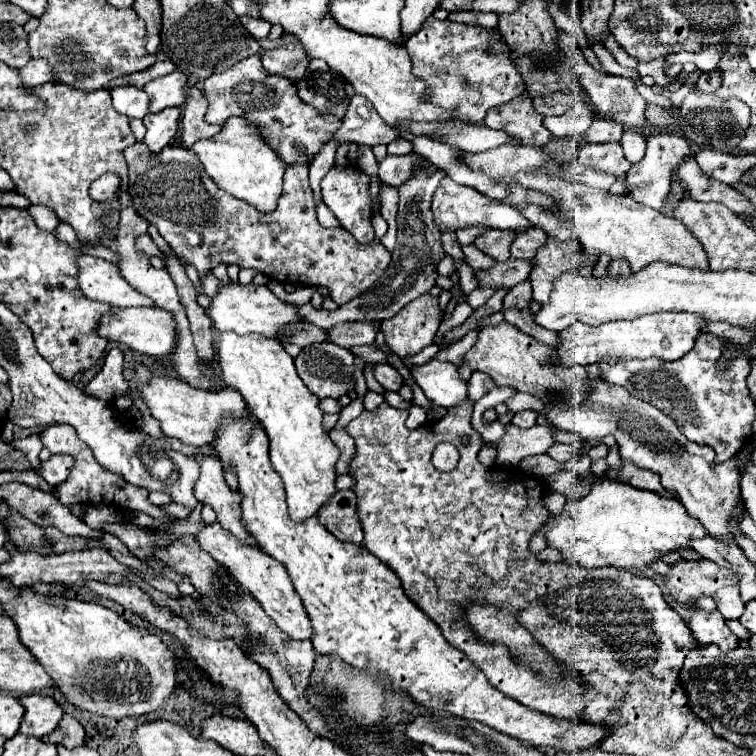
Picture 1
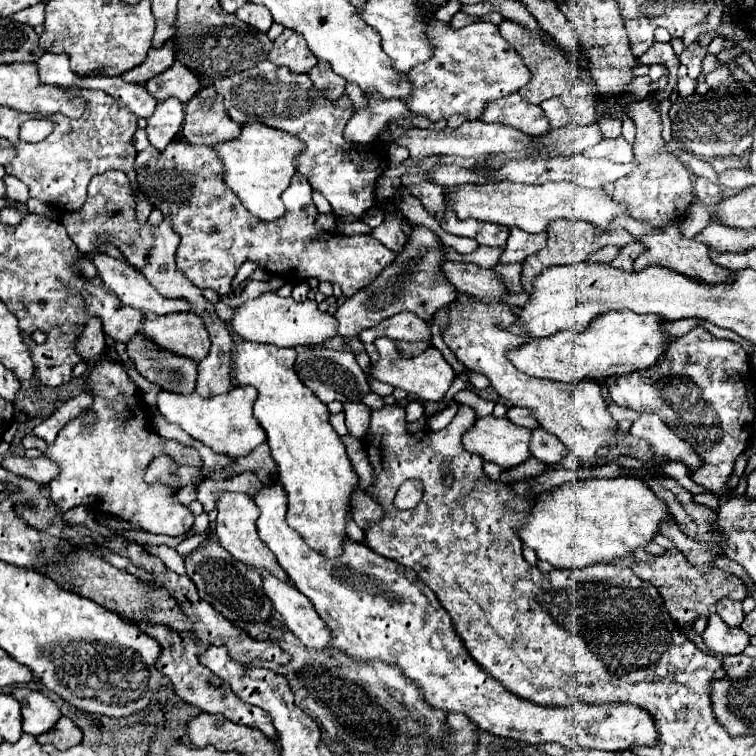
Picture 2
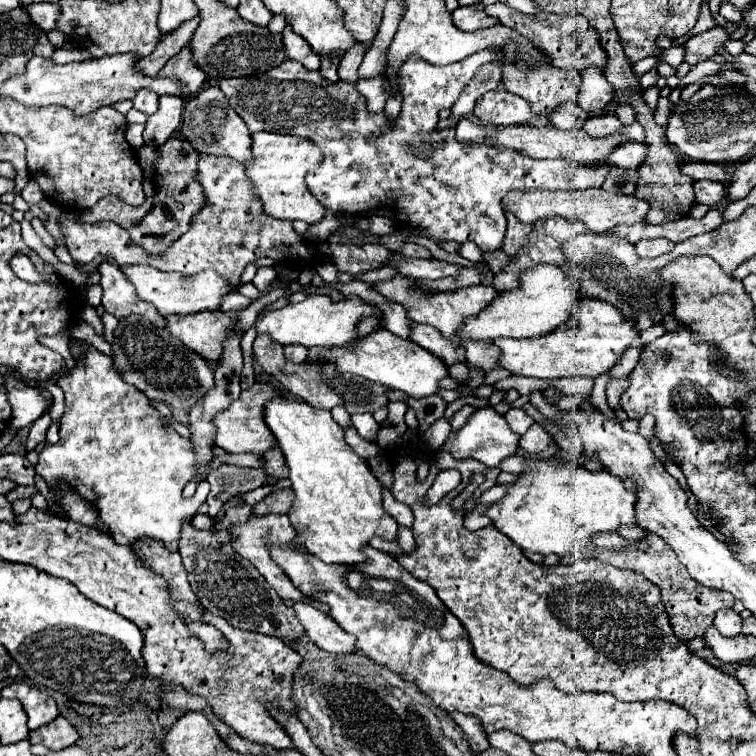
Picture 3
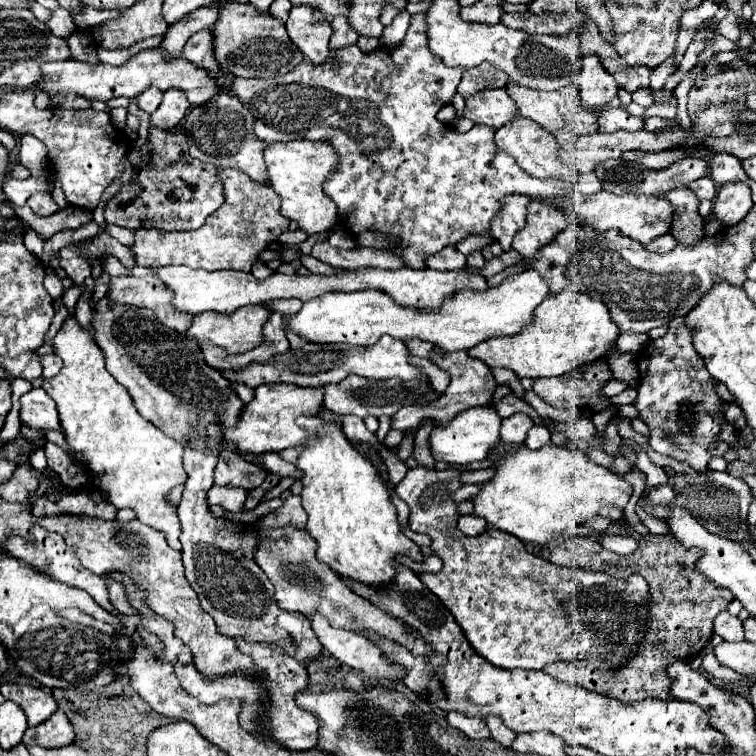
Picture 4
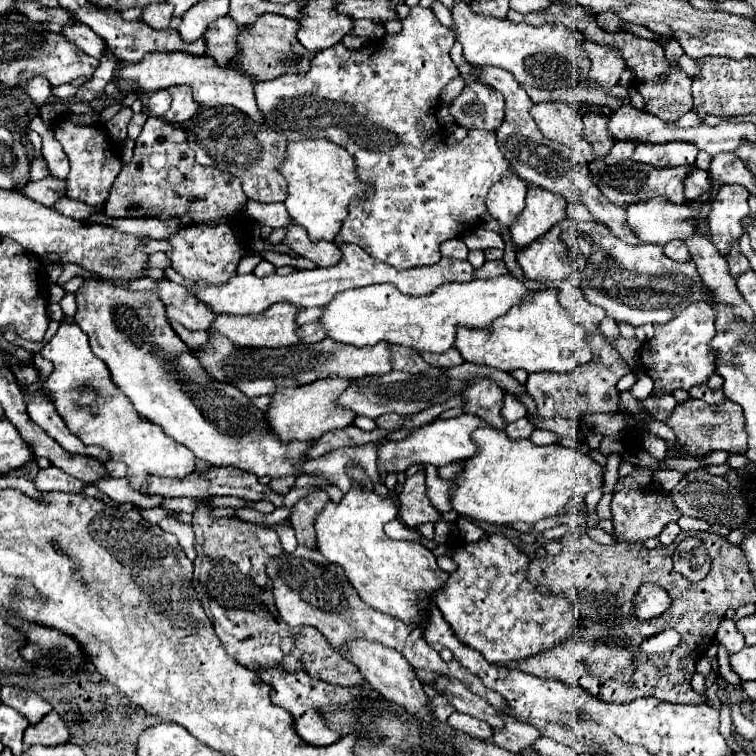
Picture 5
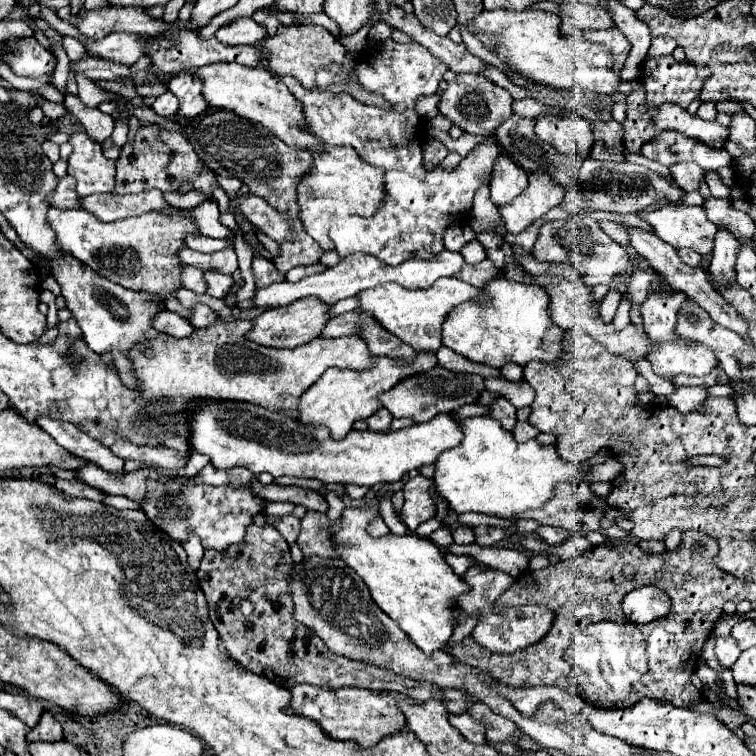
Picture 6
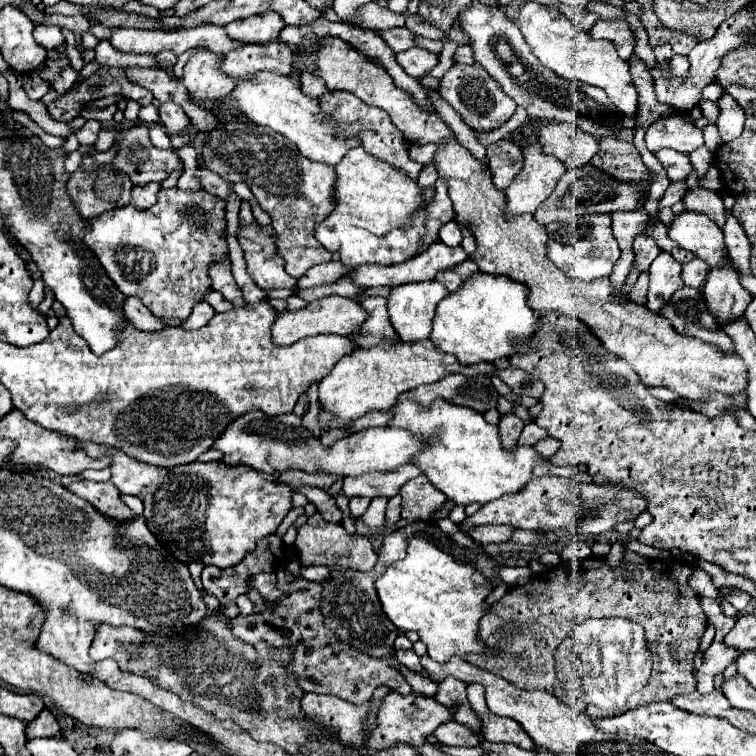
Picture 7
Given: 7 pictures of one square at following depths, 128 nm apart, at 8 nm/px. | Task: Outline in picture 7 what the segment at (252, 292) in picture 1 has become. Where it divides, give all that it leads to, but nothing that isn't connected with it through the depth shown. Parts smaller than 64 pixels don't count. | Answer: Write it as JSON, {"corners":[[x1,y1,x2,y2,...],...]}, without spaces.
{"corners":[[438,280,424,282,424,284,400,284,400,286,392,288,390,294,386,296,388,314,390,314,390,322,396,330,396,334,400,336,400,340,402,342,426,340,432,332,432,318,434,318,434,312,436,312,436,304,450,294,452,292]]}

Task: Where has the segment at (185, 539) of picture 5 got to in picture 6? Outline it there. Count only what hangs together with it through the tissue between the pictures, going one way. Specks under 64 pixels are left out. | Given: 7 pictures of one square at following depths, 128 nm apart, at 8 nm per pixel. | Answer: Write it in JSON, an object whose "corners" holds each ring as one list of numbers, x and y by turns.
{"corners":[[188,532,188,538,184,540,184,550,188,554,188,562,192,564,192,568,196,570,200,560,202,560,202,554,204,554,204,548,200,544,200,538,194,534,194,532]]}

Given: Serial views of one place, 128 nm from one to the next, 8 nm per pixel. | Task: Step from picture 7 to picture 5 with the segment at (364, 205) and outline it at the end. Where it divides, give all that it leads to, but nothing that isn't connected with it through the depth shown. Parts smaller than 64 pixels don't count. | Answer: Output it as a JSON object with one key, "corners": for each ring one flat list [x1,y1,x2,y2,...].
{"corners":[[302,140,290,142,284,160,278,164,278,172,288,182,286,208,294,224,302,226,312,240,334,240,348,216,352,196,364,196,368,190,358,184,352,156,330,140]]}

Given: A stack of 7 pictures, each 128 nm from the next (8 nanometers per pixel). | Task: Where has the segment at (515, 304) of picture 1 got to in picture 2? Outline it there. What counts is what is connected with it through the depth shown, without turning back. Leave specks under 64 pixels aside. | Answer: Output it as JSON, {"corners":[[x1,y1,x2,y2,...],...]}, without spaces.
{"corners":[[496,264,494,268,496,268,496,272,500,272,504,276,504,282,506,282,506,288,510,294,522,292,522,284,520,284,522,266,520,264]]}

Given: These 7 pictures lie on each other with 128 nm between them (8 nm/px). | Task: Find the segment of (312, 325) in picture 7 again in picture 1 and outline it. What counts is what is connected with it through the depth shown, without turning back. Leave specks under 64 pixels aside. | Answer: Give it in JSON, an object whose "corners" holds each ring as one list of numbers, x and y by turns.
{"corners":[[118,308,102,314,96,334,110,344,124,344,142,356,166,356,174,344,174,320,162,308]]}

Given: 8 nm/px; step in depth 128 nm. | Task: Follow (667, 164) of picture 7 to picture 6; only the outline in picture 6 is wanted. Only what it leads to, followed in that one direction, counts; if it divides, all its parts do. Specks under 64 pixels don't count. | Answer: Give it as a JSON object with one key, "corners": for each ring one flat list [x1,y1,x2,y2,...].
{"corners":[[674,164,670,168,670,174,684,192,698,190,700,182,704,178,704,170,696,168,696,164]]}

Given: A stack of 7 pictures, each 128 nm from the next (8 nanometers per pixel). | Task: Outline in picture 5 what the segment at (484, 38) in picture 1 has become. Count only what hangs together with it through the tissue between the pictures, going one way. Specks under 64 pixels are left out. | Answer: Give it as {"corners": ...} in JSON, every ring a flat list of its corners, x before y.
{"corners":[[414,6,402,22,402,32,384,36,380,42,366,44,360,50,350,50,342,42,320,50,312,58,308,72,256,82,256,102,266,126,282,134,288,142,326,138,356,154,356,174,368,186,368,192,364,198,354,196,350,200,346,222,334,240,336,244,358,244,372,258,398,270,430,266,440,260,438,248,442,242,462,236,488,212,486,196,510,172,510,164,496,144,496,134,490,130,470,130,458,144,446,144,436,110,442,88,460,74,450,58,454,44,452,30,440,24,430,8]]}

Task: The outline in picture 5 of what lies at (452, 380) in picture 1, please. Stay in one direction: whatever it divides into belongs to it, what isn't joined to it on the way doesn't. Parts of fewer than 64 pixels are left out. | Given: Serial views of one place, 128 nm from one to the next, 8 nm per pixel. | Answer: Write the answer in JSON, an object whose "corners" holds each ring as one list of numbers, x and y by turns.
{"corners":[[212,336,208,352,196,350,198,360,216,376,216,380,224,380,236,388,240,388,248,398,254,396,272,396,272,392,280,386,304,386,324,378,364,378,372,374,388,374,392,372,392,350,390,342,380,342,372,348,356,348,350,344,340,344,334,340,322,340,318,344,296,344,286,348,236,348,224,336]]}

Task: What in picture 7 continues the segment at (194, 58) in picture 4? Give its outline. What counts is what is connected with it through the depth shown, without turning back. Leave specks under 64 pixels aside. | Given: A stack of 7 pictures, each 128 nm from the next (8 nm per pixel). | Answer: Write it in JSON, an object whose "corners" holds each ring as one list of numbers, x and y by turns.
{"corners":[[266,12,264,16,252,16,244,20,234,20,224,26,232,40,244,44,268,44,278,38,278,32,284,28,284,22,276,12]]}

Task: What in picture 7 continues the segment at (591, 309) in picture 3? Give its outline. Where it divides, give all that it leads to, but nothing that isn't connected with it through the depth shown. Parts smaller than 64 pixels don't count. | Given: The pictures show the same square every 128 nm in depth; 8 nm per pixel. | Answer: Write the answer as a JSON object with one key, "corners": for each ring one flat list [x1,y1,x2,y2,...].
{"corners":[[478,272,476,276,472,276,472,284,464,284,464,288,458,288,452,296,448,296,448,300,442,300,438,304,430,340,446,354,456,356,464,366,478,362,494,362,498,358,510,358,512,354,528,354,532,352,530,342,538,332,538,318,540,318,528,306,528,294,530,290,520,282,514,282,504,276,496,278,492,274]]}

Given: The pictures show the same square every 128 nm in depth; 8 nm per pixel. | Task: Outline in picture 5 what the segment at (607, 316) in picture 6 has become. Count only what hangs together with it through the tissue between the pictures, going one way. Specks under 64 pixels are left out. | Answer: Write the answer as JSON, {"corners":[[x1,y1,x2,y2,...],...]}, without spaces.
{"corners":[[604,318,602,324,600,324,600,330,602,330,602,334,604,334,606,338,610,338,610,340,614,340,614,338,620,336,620,328,618,328,618,324,616,324,612,318]]}

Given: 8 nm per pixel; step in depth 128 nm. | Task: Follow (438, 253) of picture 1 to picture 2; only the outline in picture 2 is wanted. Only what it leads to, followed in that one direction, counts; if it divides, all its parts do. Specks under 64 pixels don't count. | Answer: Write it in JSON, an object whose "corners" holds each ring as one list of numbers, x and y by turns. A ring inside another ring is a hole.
{"corners":[[410,222,410,234,404,244,404,250,396,254,396,260,388,264,382,274,376,276,376,280,356,292,352,298,348,298,334,314,338,322,338,334,340,336,356,336,356,332,370,328,372,324,378,324,384,318,396,316,404,310,416,312,420,318,432,316,438,308,448,306,450,300,454,300,454,286,438,274,438,236,422,226],[428,248,428,250,422,250]]}

